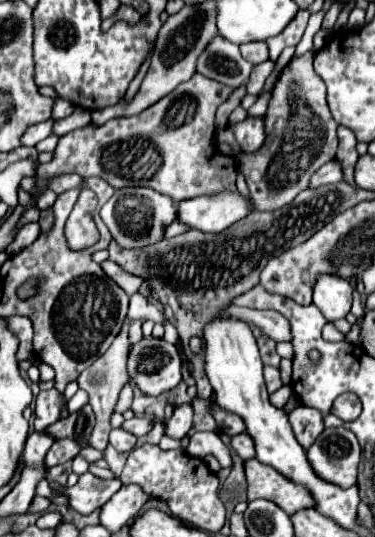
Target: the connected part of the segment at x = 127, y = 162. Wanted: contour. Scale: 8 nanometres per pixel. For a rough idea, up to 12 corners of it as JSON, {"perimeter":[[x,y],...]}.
{"perimeter":[[194,74],[136,116],[60,138],[46,176],[174,202],[236,190],[212,146],[234,88]]}

